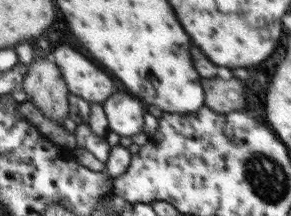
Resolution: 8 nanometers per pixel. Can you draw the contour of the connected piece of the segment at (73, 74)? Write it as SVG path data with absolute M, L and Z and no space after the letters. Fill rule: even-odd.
M57 47L53 51L53 61L57 63L68 91L91 104L102 104L115 91L113 79L71 47Z

